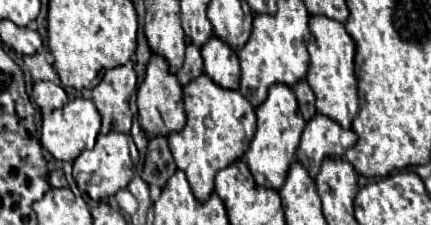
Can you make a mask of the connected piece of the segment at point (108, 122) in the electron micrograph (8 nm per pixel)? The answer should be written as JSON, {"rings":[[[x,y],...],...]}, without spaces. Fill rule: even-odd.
{"rings":[[[121,65],[105,73],[103,81],[93,89],[93,103],[103,119],[101,133],[131,131],[133,113],[129,109],[129,99],[135,93],[135,89],[137,75],[131,65]]]}

